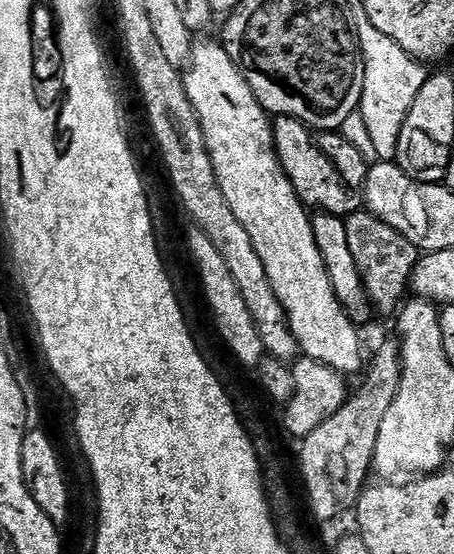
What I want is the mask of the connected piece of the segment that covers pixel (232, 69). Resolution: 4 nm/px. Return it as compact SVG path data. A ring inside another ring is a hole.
M219 41L194 44L189 66L183 75L183 84L199 118L207 152L211 154L215 176L221 185L221 193L225 193L229 209L237 213L237 221L241 221L249 237L253 237L253 249L257 249L261 262L265 264L265 273L269 273L273 293L277 293L285 309L293 337L297 337L299 342L300 352L306 358L329 365L344 377L352 377L351 375L357 374L358 371L360 374L365 367L365 355L363 359L363 347L359 344L358 333L355 332L358 331L356 324L344 313L342 305L333 293L325 261L321 261L317 241L313 241L312 216L297 197L291 178L287 176L279 156L275 154L275 132L268 112L263 110L253 89L239 72L239 66L233 62Z

